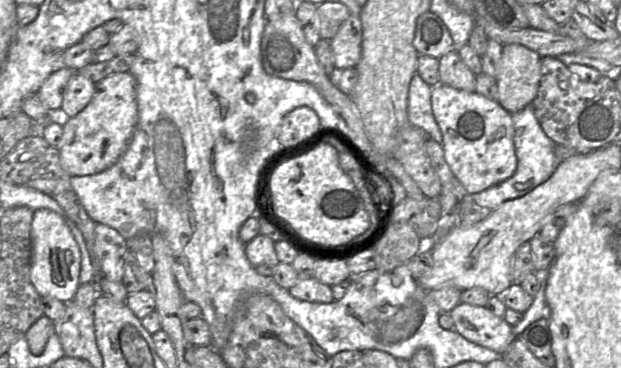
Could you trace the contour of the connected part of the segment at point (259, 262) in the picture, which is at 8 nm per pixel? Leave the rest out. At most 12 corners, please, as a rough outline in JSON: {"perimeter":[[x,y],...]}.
{"perimeter":[[258,234],[245,254],[261,275],[272,276],[279,263],[275,242]]}

